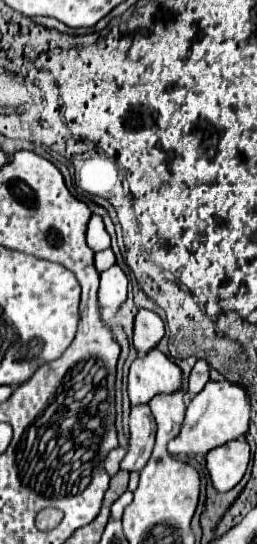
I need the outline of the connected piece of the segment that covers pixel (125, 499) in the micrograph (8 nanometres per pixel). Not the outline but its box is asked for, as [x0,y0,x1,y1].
[112,490,133,518]

